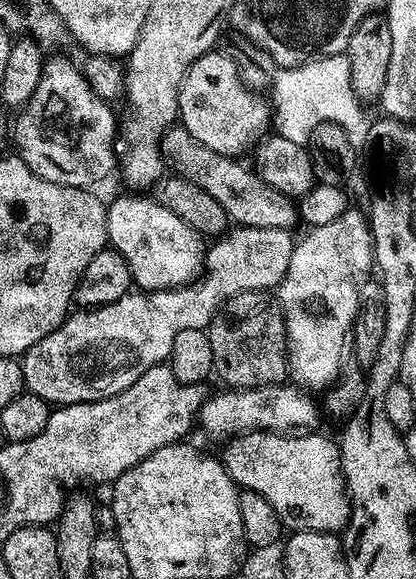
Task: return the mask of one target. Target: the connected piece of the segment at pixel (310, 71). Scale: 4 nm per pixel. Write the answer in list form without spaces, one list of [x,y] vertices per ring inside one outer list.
[[[319,57],[306,65],[296,65],[293,69],[278,68],[276,72],[271,77],[271,125],[276,136],[308,146],[315,127],[321,123],[335,123],[347,131],[347,139],[351,139],[359,151],[366,148],[371,117],[365,114],[366,106],[353,90],[348,57]]]

